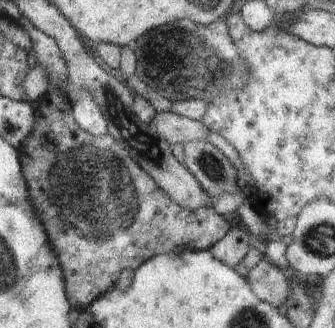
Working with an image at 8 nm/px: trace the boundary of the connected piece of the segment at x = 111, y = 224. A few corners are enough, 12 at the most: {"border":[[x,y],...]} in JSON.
{"border":[[56,39],[16,151],[67,297],[85,311],[229,219],[176,204],[117,139],[75,121]]}

